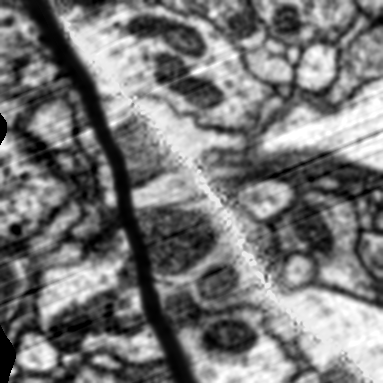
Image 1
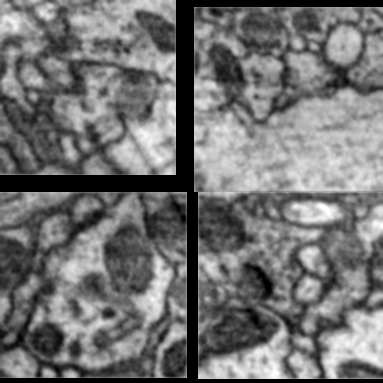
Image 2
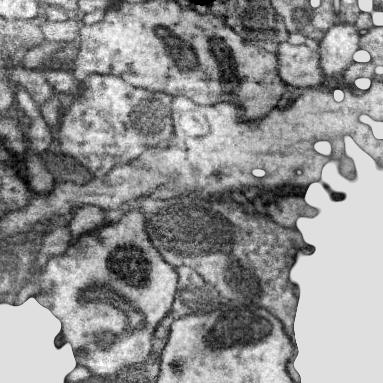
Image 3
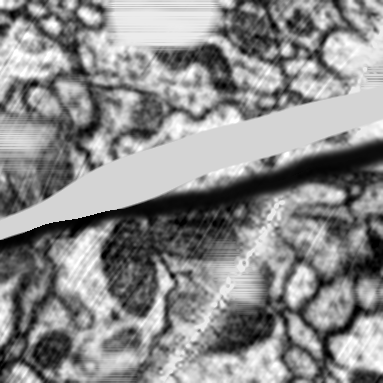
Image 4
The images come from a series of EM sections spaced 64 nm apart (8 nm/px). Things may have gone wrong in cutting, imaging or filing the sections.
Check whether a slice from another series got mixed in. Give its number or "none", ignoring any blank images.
none

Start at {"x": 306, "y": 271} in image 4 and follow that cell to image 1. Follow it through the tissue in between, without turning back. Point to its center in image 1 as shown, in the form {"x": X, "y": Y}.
{"x": 299, "y": 271}

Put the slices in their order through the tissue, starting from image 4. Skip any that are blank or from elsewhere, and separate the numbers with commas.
4, 2, 3, 1

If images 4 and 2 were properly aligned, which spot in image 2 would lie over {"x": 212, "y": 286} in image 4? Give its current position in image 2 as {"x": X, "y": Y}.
{"x": 218, "y": 276}

